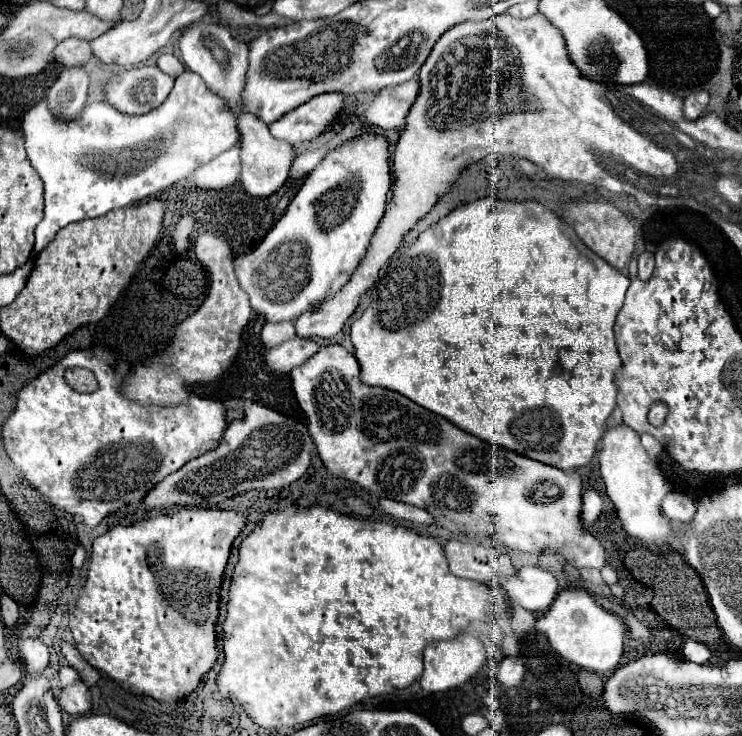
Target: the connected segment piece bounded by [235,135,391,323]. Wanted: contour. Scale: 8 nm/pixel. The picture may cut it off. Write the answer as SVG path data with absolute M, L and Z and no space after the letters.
M363 135L355 143L347 143L329 153L307 175L285 215L273 225L263 241L249 253L235 257L235 275L241 289L247 291L251 307L269 323L295 321L307 309L333 297L355 273L371 245L371 237L381 223L381 217L385 215L387 193L391 187L387 159L387 139L383 135Z

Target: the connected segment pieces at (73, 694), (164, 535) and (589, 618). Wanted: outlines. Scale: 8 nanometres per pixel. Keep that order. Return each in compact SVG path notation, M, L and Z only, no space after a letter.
M77 683L77 685L65 687L61 697L59 697L59 705L61 705L61 709L65 709L73 717L89 713L89 709L91 709L91 693L89 693L87 685Z
M181 509L175 515L159 515L159 517L151 517L145 521L139 521L135 525L127 525L127 527L113 527L111 531L99 535L93 541L93 551L91 551L91 565L87 571L87 585L81 589L77 605L71 613L71 631L73 631L73 639L75 639L75 647L77 651L101 673L107 673L109 677L113 677L119 683L127 683L131 687L135 687L141 693L147 693L151 697L155 697L157 701L163 701L167 705L175 705L177 701L181 701L183 697L187 697L203 679L203 675L211 669L211 665L217 659L217 649L215 649L215 619L217 619L217 603L219 603L219 583L221 583L221 575L223 569L227 565L227 557L231 551L231 543L233 539L239 535L239 531L243 529L245 523L245 515L237 513L237 511L221 511L221 509Z
M563 589L557 601L537 619L537 631L545 633L551 647L569 663L581 669L595 671L601 677L611 675L621 665L621 655L627 637L627 625L623 617L605 611L585 589Z

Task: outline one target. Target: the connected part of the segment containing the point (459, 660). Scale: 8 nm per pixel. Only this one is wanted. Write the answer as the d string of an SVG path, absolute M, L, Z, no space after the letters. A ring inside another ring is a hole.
M459 633L459 637L449 639L449 641L433 641L425 647L423 651L423 661L425 661L425 671L421 675L421 687L431 693L443 693L455 687L461 687L467 683L485 663L487 651L481 639L469 635L469 633Z

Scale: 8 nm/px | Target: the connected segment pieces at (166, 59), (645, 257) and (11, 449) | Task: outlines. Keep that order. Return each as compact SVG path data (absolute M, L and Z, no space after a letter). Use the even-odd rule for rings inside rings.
M163 53L163 55L159 55L157 67L159 67L161 71L169 73L171 77L177 77L181 71L185 71L183 61L181 61L177 55L173 55L173 53Z
M643 251L639 257L639 277L649 279L649 275L653 273L653 253L651 251Z
M96 346L83 349L83 351L71 351L71 353L67 353L63 359L57 361L53 367L49 367L45 373L41 373L39 377L31 379L25 387L21 387L21 389L17 391L17 405L15 405L13 413L7 417L7 421L3 423L3 431L5 431L5 433L3 433L5 451L7 451L9 459L13 461L13 465L15 465L19 471L23 471L25 479L27 479L41 495L45 495L45 497L51 501L51 505L55 505L57 509L67 511L67 513L71 513L71 515L81 515L81 517L83 517L83 523L87 523L89 527L99 525L109 513L115 513L115 511L127 507L129 503L141 501L141 497L143 497L155 483L159 483L165 475L177 471L177 469L183 467L187 461L191 461L191 459L195 459L195 457L207 453L209 449L213 449L213 447L219 443L219 439L221 439L221 435L223 435L223 431L225 431L225 425L227 425L227 423L225 423L225 409L223 409L223 405L221 405L219 399L209 399L209 397L197 397L197 395L193 395L187 403L177 405L177 407L173 407L173 409L165 409L165 407L141 407L141 405L137 405L137 403L131 403L131 401L123 399L123 397L119 395L119 385L121 385L123 377L127 375L127 371L130 371L130 368L131 365L127 363L125 359L121 359L118 355L115 355L115 351L111 351L111 349L107 349L107 347ZM78 367L89 369L89 371L95 373L95 377L97 377L97 381L99 381L97 391L93 391L93 393L77 393L77 391L73 391L73 389L69 387L69 383L65 381L65 371Z

